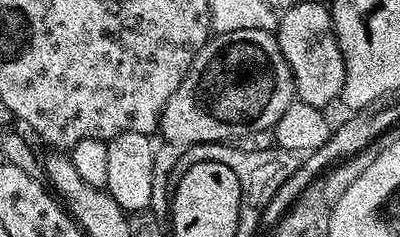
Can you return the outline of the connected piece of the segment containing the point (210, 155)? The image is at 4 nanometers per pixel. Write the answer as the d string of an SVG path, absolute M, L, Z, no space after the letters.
M205 141L203 144L186 146L183 155L180 156L179 163L173 168L172 176L174 178L181 177L191 167L201 162L222 163L223 166L230 168L240 183L239 205L245 205L245 201L249 201L249 209L264 209L267 207L284 181L289 176L294 175L299 164L298 158L285 149L272 147L267 150L247 151L227 141Z

